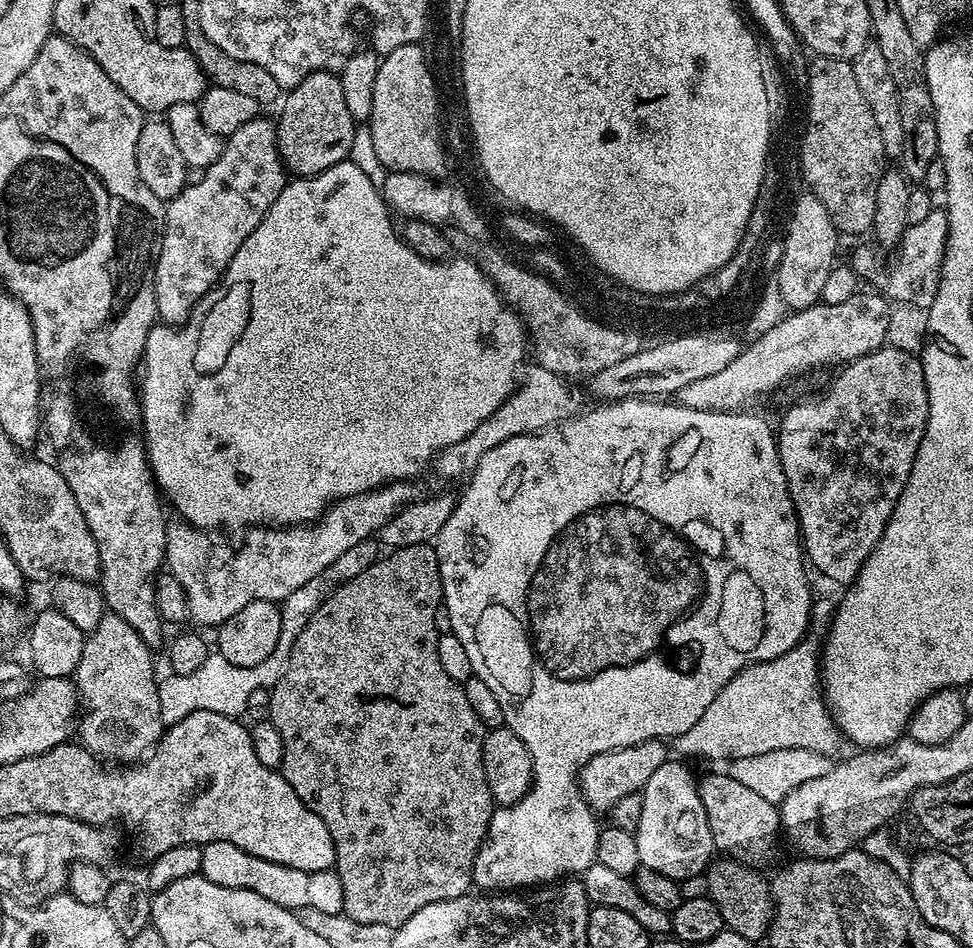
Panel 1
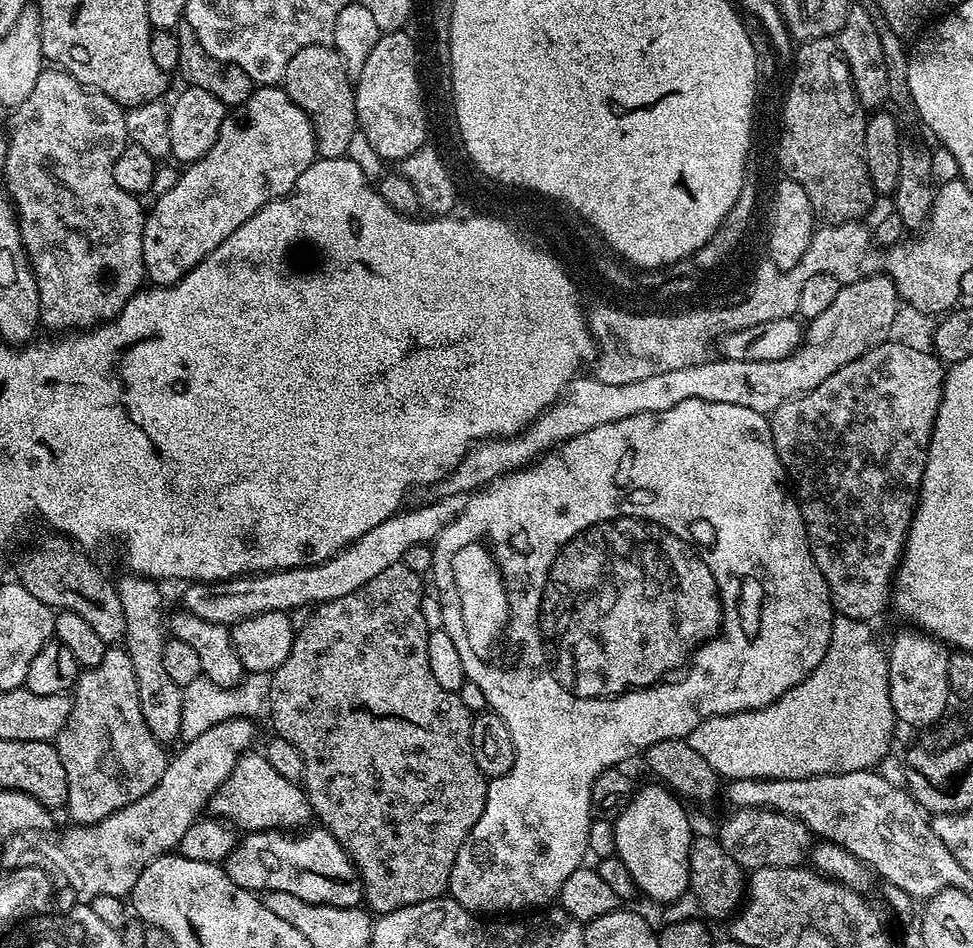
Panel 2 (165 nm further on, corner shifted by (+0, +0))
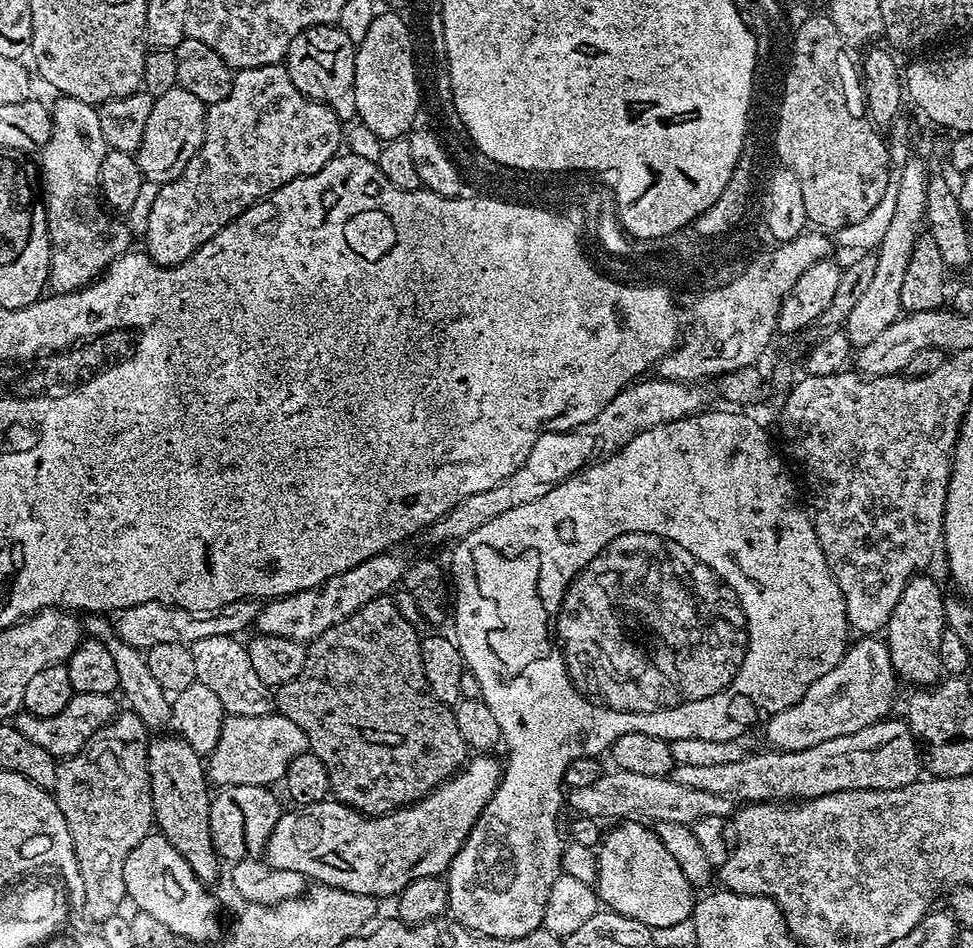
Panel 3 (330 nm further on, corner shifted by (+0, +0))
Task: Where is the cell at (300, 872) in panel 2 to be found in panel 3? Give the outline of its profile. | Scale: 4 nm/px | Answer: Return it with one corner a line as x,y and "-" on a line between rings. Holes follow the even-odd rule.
492,754
473,755
463,770
427,796
382,816
365,816
335,798
289,807
289,812
288,809
281,811
278,826
274,826
270,834
266,861
271,868
294,870
299,876
317,884
325,884
328,888
377,898
395,897
412,880
447,873
458,850
464,845
464,839
476,825
476,819
482,814
486,802
490,802
494,790
500,785
502,764
496,758

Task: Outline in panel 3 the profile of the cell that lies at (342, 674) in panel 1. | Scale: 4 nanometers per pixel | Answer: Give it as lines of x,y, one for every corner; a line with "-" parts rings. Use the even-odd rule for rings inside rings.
380,596
377,600
366,602
366,606
350,614
350,618
330,626
330,630
314,637
307,645
307,656
301,673
292,681
277,687
274,692
275,711
290,718
290,722
294,722
294,726
298,726
302,734
306,734
310,751
321,760
322,766
326,766
326,774
330,774
331,795
341,804
348,804
355,812
362,812
365,816
382,816
386,812
393,812
395,808
403,808
420,800
461,771
470,756
469,746
458,730
455,711
449,705
438,702
438,698
434,698
434,694
428,689
426,670
422,670
421,639
421,633
416,633
415,626
400,613
399,606
392,598

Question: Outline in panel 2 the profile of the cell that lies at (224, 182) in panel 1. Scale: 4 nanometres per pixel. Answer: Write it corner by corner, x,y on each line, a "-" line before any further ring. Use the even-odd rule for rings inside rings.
260,86
250,94
250,98
246,98
246,102
235,105
225,115
218,138
214,142
214,146
210,146
208,153
200,160
193,160
180,172
178,182
174,182
174,186
170,186
170,190
166,190
166,194
155,197
156,205
151,209
147,209
144,217
144,233
142,234
142,254
144,255
144,270
147,279
156,286
171,286
178,283
184,275
192,268
198,267
203,260
218,246
222,246
222,242
226,238
230,238
230,234
234,234
234,230
238,230
238,226
242,226
242,222
246,222
254,214
260,212
262,206
266,206
271,200
283,198
296,187
298,178
317,159
316,151
316,135
312,129
312,120
302,111
302,109
284,93
283,87
280,86

